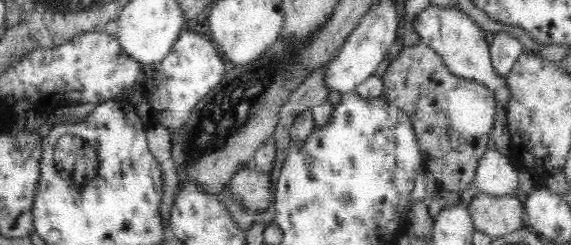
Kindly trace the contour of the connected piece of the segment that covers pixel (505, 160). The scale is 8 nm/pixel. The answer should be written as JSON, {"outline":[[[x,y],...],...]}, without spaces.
{"outline":[[[487,149],[479,161],[471,186],[461,192],[460,202],[467,205],[479,193],[493,196],[505,194],[518,196],[517,174],[509,161],[509,156],[501,154],[497,149]]]}

